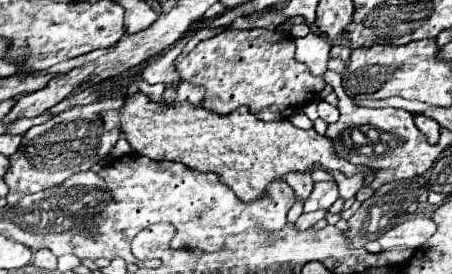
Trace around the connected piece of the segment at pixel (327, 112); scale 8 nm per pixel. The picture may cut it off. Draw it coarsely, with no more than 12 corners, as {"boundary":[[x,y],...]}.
{"boundary":[[319,102],[319,118],[327,124],[339,120],[339,110],[327,102]]}

